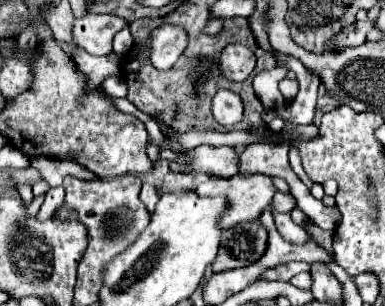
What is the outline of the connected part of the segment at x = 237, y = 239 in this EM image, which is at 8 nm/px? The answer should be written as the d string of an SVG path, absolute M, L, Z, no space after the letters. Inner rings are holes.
M249 221L243 225L235 225L223 231L219 257L213 263L213 271L229 271L243 265L255 263L267 245L267 231L261 223Z

